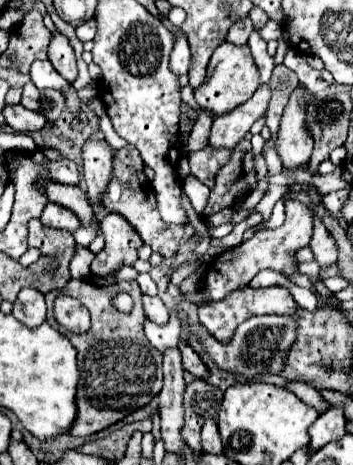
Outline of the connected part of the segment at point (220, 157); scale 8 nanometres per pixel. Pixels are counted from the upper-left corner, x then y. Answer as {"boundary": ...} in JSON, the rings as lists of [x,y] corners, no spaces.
{"boundary":[[[211,146],[199,150],[199,152],[191,152],[189,154],[189,166],[191,166],[191,174],[201,180],[205,186],[213,188],[215,186],[215,174],[217,170],[231,158],[231,150],[215,150]]]}

